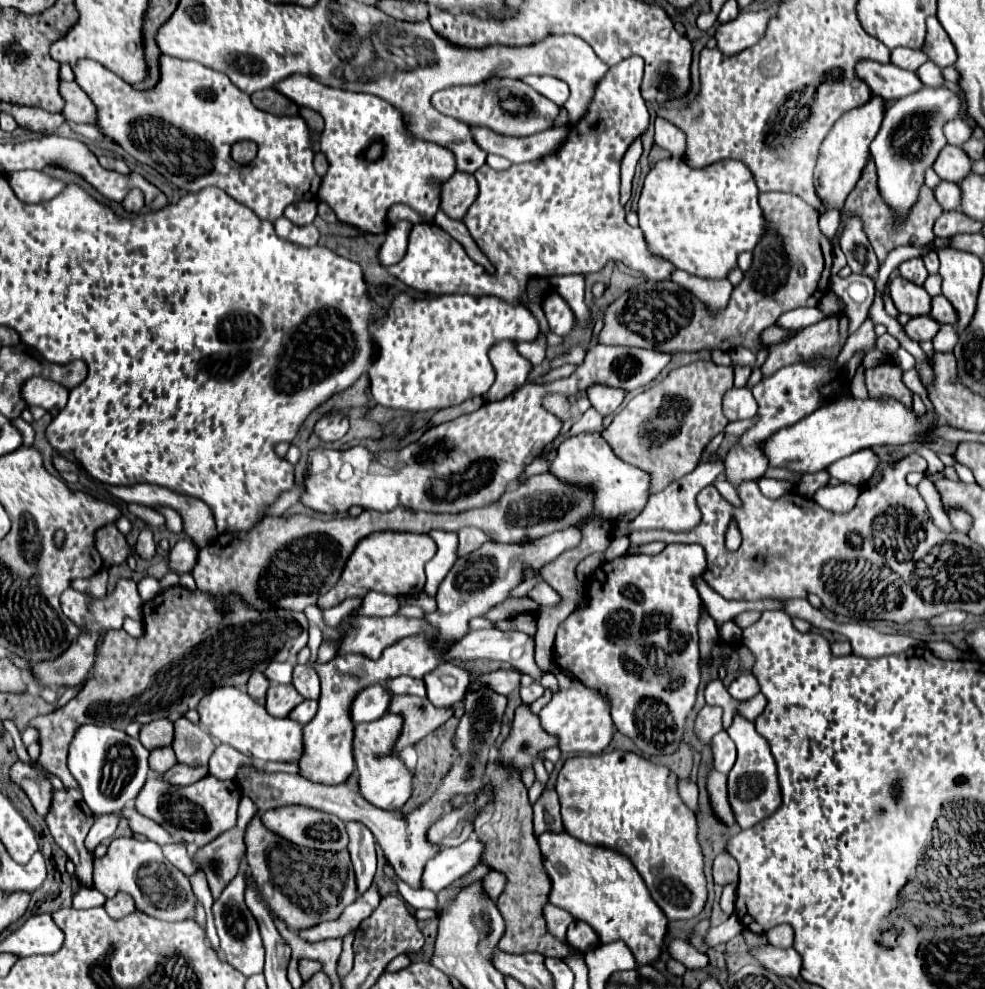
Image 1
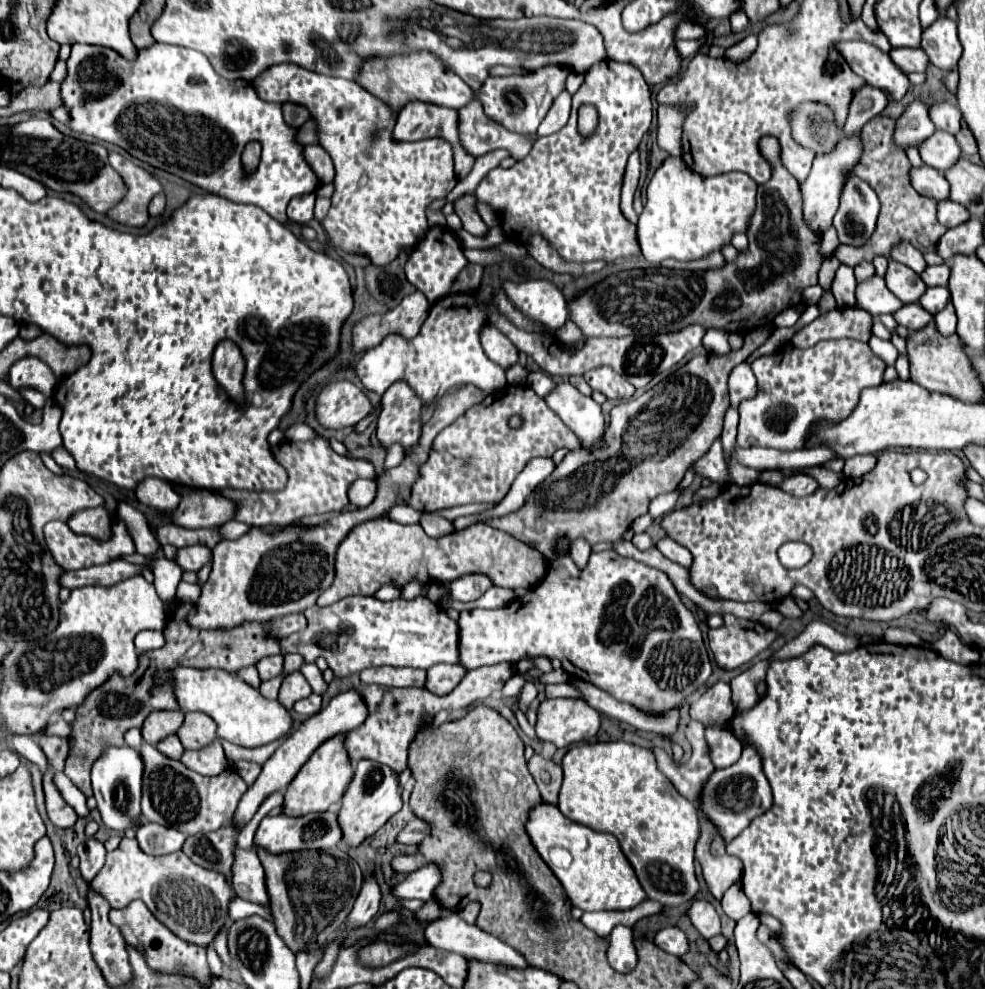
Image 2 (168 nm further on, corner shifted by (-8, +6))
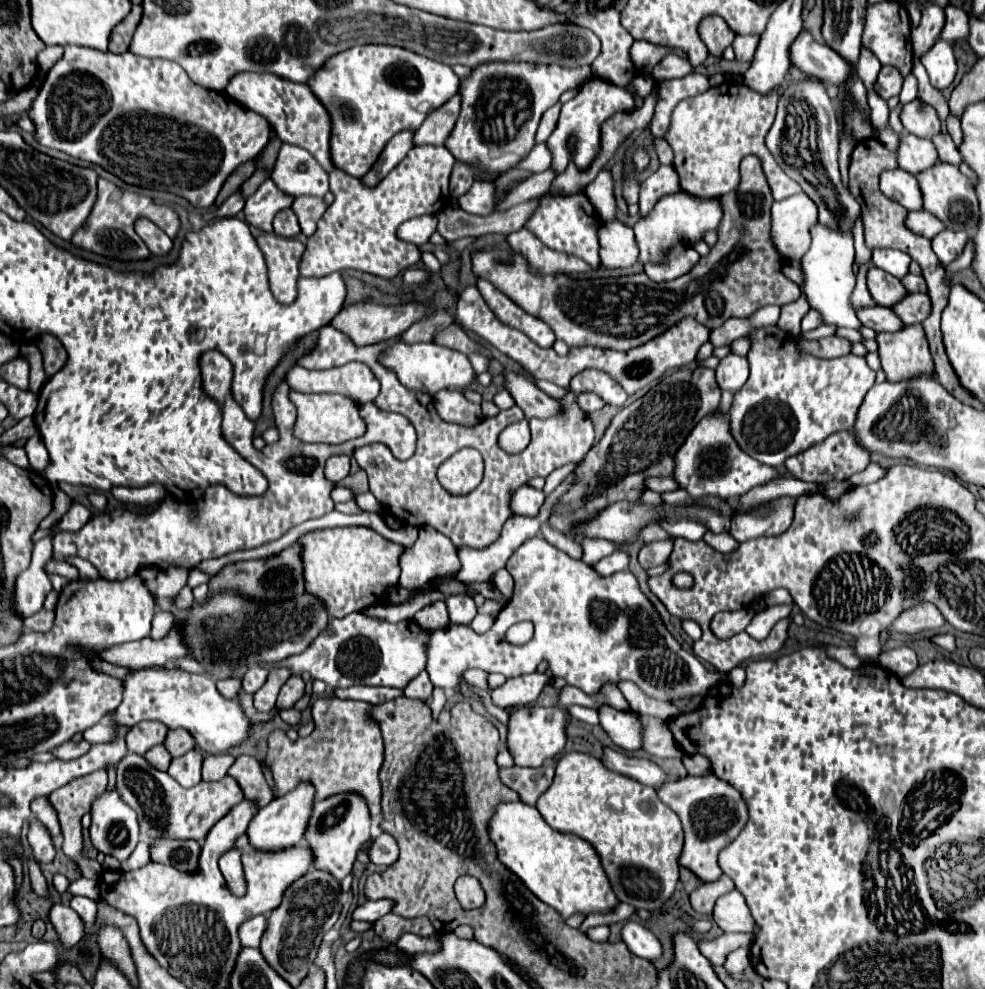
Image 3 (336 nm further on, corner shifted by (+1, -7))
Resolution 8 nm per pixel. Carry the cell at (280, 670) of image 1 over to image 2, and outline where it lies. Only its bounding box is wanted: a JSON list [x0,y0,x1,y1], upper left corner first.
[257,655,283,681]

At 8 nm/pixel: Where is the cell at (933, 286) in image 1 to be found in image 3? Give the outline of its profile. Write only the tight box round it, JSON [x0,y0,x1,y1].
[900,272,926,292]

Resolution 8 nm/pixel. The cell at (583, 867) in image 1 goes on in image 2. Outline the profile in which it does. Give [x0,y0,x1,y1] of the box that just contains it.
[527,803,647,911]

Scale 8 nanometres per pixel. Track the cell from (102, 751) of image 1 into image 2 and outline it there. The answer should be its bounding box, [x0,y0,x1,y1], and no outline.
[91,745,143,831]

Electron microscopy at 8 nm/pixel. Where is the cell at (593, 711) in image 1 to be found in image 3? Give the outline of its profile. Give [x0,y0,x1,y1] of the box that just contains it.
[506,686,586,768]

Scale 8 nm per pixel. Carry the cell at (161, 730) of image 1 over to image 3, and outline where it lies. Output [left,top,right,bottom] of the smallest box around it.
[126,722,168,754]

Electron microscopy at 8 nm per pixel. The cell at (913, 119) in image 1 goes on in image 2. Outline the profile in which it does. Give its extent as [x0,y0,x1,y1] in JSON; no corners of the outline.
[895,97,935,151]

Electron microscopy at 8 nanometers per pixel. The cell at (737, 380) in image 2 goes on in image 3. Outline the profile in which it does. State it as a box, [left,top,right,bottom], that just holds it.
[716,354,748,390]

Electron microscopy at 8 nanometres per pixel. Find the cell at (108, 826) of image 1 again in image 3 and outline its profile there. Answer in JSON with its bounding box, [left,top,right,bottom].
[70,896,96,938]

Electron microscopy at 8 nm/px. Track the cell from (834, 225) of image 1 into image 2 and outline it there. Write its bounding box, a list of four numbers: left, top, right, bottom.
[821,225,839,255]

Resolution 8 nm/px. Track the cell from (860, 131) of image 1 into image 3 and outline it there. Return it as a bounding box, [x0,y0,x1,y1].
[770,192,818,260]

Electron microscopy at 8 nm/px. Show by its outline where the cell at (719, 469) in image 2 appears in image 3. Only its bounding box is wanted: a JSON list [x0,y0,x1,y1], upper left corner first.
[646,478,678,492]

